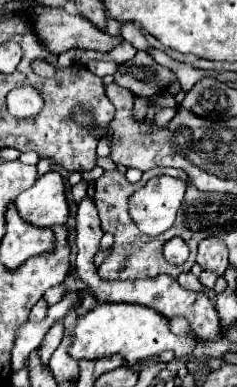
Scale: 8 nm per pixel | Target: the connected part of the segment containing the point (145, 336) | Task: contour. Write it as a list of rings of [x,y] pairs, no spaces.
[[[100,303],[94,311],[88,311],[84,315],[78,317],[76,323],[76,339],[70,347],[70,355],[74,359],[102,359],[114,353],[120,353],[122,357],[126,357],[126,361],[130,365],[136,365],[142,359],[160,355],[162,351],[174,349],[176,357],[182,359],[186,355],[190,355],[198,341],[194,341],[192,337],[180,337],[174,335],[168,329],[170,319],[166,315],[160,315],[156,311],[152,311],[150,307],[140,307],[140,305],[132,305],[132,303]]]

